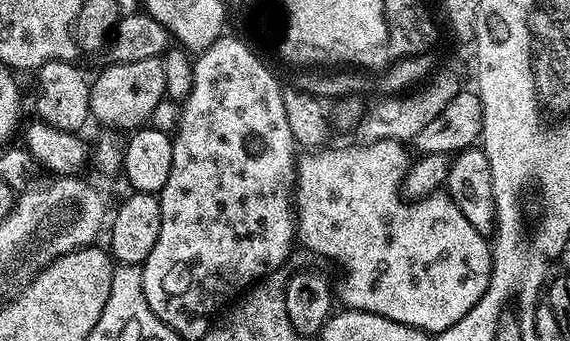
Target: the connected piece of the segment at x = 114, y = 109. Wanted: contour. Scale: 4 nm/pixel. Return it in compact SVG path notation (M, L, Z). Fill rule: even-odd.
M160 58L155 59L148 59L147 61L127 61L126 63L115 63L110 62L108 64L109 68L106 69L106 71L101 71L97 75L97 80L93 79L92 82L89 84L89 91L90 91L90 116L94 120L98 119L99 122L102 123L103 126L105 126L105 129L113 129L109 127L118 127L119 130L125 131L124 133L132 132L134 129L140 129L146 124L150 122L149 119L152 117L153 114L157 111L157 106L160 105L161 99L164 100L166 98L165 93L165 78L163 77L163 62Z

